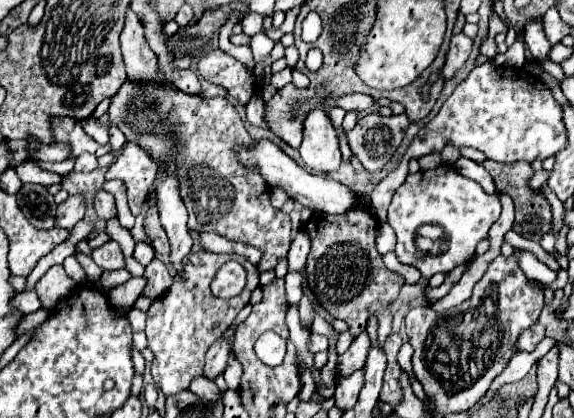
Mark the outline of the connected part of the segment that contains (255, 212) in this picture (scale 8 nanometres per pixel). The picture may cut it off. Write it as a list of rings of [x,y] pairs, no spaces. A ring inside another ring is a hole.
[[[126,82],[114,94],[108,114],[110,114],[110,122],[118,126],[128,140],[140,142],[142,146],[148,146],[148,150],[152,150],[158,166],[164,166],[164,162],[168,160],[176,162],[178,178],[180,178],[180,194],[184,194],[184,204],[188,208],[190,230],[216,232],[228,240],[252,244],[262,252],[262,260],[256,266],[258,274],[274,270],[278,260],[286,258],[292,244],[290,216],[270,204],[270,190],[268,186],[264,186],[260,174],[256,174],[256,170],[242,170],[242,166],[238,164],[234,148],[240,144],[252,144],[252,138],[246,132],[236,108],[226,98],[220,96],[200,98],[184,92],[174,92],[170,90],[170,86],[166,88],[132,86],[132,82]]]

